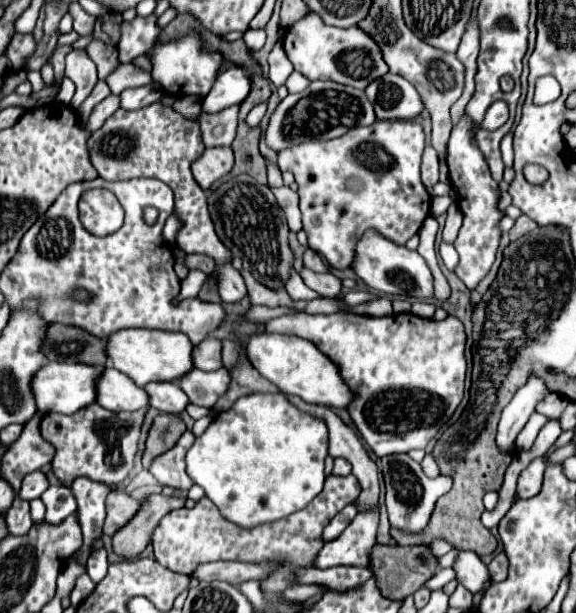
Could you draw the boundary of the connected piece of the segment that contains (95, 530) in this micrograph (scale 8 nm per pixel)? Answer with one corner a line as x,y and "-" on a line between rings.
77,478
69,488
77,500
77,520
81,522
83,532
83,546
77,550
77,554
73,554
73,558
85,566
95,540
103,536
101,528
105,520
105,498
109,494
109,486
89,478

